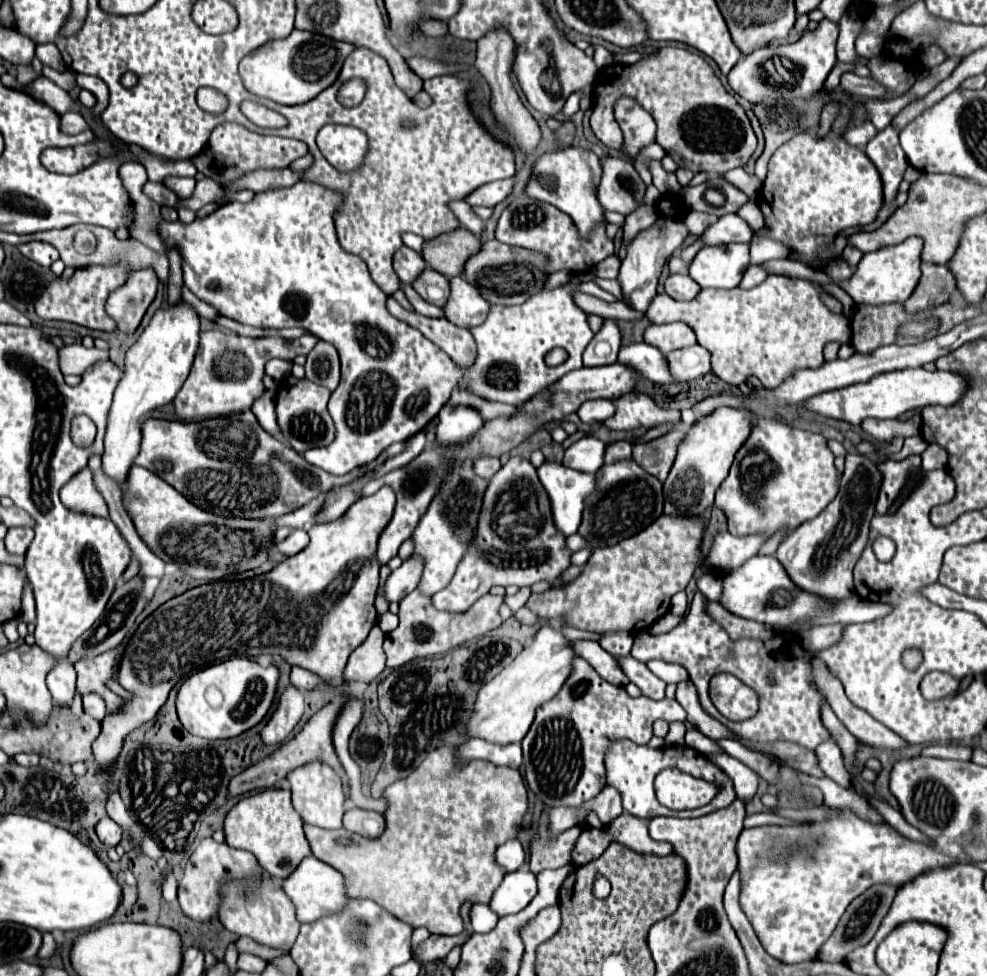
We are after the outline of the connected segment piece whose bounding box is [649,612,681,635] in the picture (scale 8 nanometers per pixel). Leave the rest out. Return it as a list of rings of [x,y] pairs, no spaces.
[[[668,612],[668,614],[662,616],[660,620],[657,620],[651,626],[649,632],[653,635],[669,632],[672,628],[677,626],[680,621],[680,616],[674,616],[671,612]]]

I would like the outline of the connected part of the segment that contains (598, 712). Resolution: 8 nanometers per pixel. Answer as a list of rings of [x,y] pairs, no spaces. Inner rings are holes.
[[[578,658],[574,662],[574,672],[568,680],[568,698],[562,686],[562,692],[558,692],[550,704],[538,708],[538,716],[522,740],[522,750],[530,790],[550,808],[568,806],[578,810],[608,786],[604,760],[610,744],[618,740],[648,744],[656,720],[684,722],[686,712],[676,700],[656,701],[646,696],[632,698],[624,688],[602,680],[586,660]]]

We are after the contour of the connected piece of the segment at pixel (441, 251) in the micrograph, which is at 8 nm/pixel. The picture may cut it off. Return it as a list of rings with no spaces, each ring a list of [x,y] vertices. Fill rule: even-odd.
[[[458,228],[458,232],[450,232],[446,236],[424,242],[422,258],[436,272],[454,278],[464,272],[466,260],[480,252],[480,248],[482,242],[478,236],[474,236],[466,228]]]

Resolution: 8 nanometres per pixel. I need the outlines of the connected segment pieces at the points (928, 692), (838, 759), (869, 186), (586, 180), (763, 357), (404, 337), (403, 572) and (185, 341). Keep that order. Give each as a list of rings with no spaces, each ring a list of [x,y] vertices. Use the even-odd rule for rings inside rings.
[[[930,672],[930,674],[924,676],[924,680],[920,684],[920,690],[922,690],[924,698],[938,700],[938,698],[956,694],[958,686],[960,686],[960,680],[954,678],[952,674],[948,674],[948,672]],[[924,684],[926,684],[926,688],[924,688]]]
[[[832,738],[826,744],[820,744],[820,748],[816,750],[816,758],[818,758],[820,770],[834,782],[838,782],[840,786],[848,786],[852,782],[850,774],[844,768],[840,748],[836,746],[836,742]]]
[[[842,112],[834,120],[832,134],[818,138],[808,130],[782,144],[770,158],[768,178],[758,198],[768,236],[786,244],[800,260],[814,268],[820,268],[830,260],[820,248],[830,246],[844,228],[874,222],[884,204],[880,172],[864,150],[850,146],[844,140],[850,120],[850,114]]]
[[[570,146],[564,150],[556,150],[556,152],[546,152],[544,156],[538,158],[532,180],[526,188],[526,194],[566,212],[574,220],[580,238],[588,240],[592,230],[598,224],[606,222],[604,208],[600,206],[600,202],[596,198],[596,188],[598,188],[600,180],[602,180],[600,158],[590,150]]]
[[[772,274],[760,286],[750,290],[732,288],[732,290],[700,290],[700,294],[690,302],[680,302],[668,294],[658,294],[646,316],[654,324],[666,322],[686,322],[694,328],[698,344],[710,350],[712,354],[712,372],[718,374],[728,384],[742,384],[746,376],[756,376],[764,388],[776,388],[782,380],[794,372],[794,368],[818,368],[824,362],[822,348],[826,342],[850,342],[850,320],[846,316],[832,314],[820,300],[816,288],[808,280],[786,278]]]
[[[298,182],[288,188],[258,192],[246,204],[232,202],[220,206],[216,212],[204,220],[194,220],[190,226],[180,222],[164,222],[160,226],[166,246],[176,246],[182,252],[184,284],[222,316],[256,328],[304,328],[338,350],[342,380],[332,392],[328,404],[330,416],[336,422],[336,438],[330,446],[316,448],[312,462],[330,474],[344,476],[350,470],[376,460],[390,444],[406,442],[440,412],[454,388],[466,388],[478,398],[490,402],[506,402],[514,406],[526,404],[548,390],[564,374],[582,368],[582,352],[594,338],[594,332],[588,326],[588,314],[576,306],[574,294],[598,294],[598,298],[606,302],[618,300],[594,282],[568,282],[554,290],[544,290],[538,296],[530,296],[526,304],[514,308],[492,306],[488,320],[470,329],[477,344],[476,362],[470,368],[462,368],[416,328],[394,318],[386,310],[386,294],[370,278],[366,262],[360,256],[342,250],[334,228],[334,214],[342,204],[344,194],[316,182]],[[552,348],[564,348],[568,352],[568,360],[560,366],[548,368],[544,356]]]
[[[404,560],[402,566],[398,570],[394,570],[384,586],[382,586],[382,596],[388,600],[388,604],[392,602],[400,602],[406,594],[410,594],[416,584],[418,584],[418,572],[422,572],[422,564],[418,564],[418,560]]]
[[[180,302],[176,306],[160,308],[150,324],[144,328],[136,344],[126,352],[124,360],[124,376],[116,386],[114,402],[108,414],[108,428],[104,436],[104,454],[102,454],[102,470],[108,478],[112,478],[120,490],[126,490],[130,468],[134,466],[134,458],[140,452],[142,442],[142,428],[140,424],[144,418],[174,400],[178,390],[182,388],[196,348],[198,348],[198,332],[200,320],[192,306]]]

